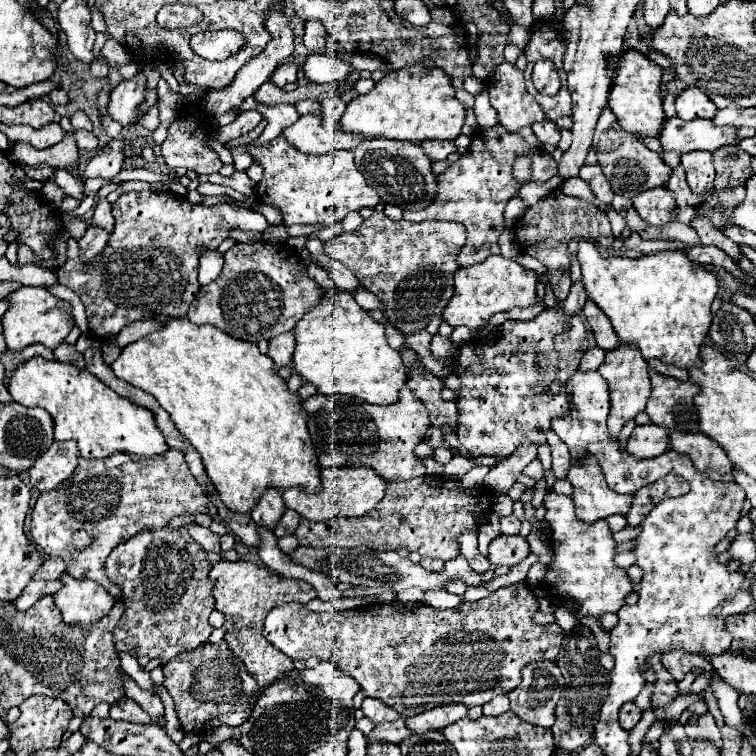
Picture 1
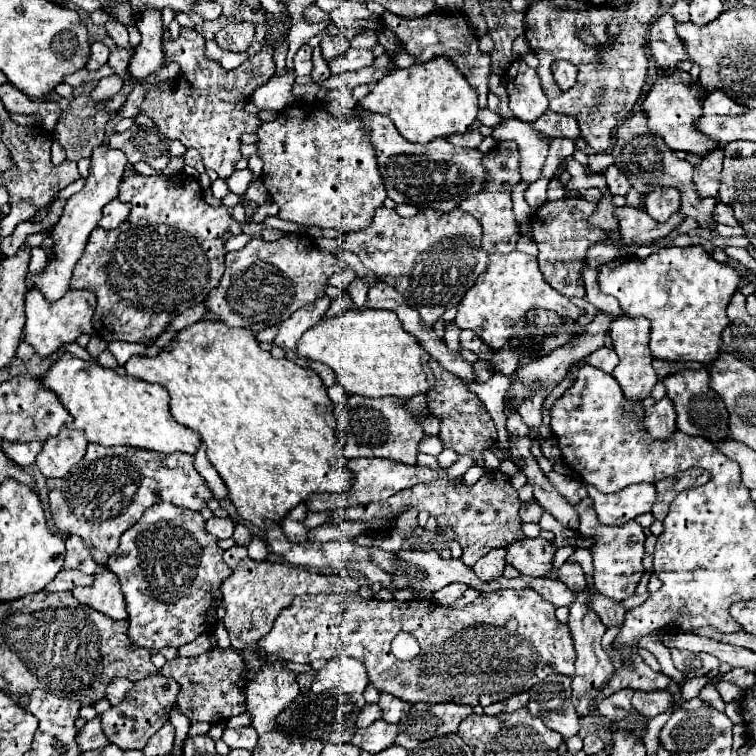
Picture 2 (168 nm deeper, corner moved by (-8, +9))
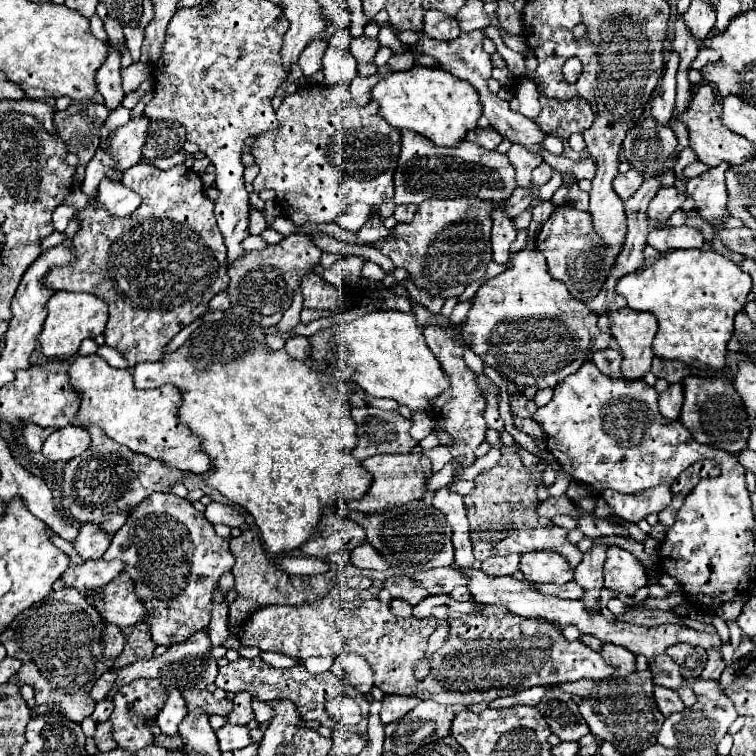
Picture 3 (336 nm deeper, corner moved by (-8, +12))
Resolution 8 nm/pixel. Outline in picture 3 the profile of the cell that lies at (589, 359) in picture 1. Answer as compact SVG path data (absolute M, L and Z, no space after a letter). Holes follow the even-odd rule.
M606 348L592 354L592 362L598 366L598 370L606 376L620 378L620 352Z

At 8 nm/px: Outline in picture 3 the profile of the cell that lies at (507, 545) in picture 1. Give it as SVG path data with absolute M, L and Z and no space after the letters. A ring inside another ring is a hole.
M552 550L526 552L520 556L520 570L526 580L542 584L566 584L574 578L566 558Z

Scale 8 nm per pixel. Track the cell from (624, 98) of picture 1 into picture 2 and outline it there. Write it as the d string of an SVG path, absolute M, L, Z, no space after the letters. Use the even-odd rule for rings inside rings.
M680 69L674 71L674 75L670 75L670 79L658 77L644 101L644 113L650 123L650 131L662 135L662 139L666 141L666 145L672 151L686 151L686 153L694 153L698 157L708 155L720 143L712 137L702 135L696 129L696 121L702 117L704 95L706 95L706 91L702 91L702 87L690 77L690 73L684 73Z

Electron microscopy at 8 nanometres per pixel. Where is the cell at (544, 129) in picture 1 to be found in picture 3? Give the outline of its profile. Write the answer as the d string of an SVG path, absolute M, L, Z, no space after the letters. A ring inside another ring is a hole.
M540 96L540 104L542 104L542 112L538 118L534 118L534 122L538 124L538 128L542 128L542 132L562 140L568 140L570 134L574 132L584 132L586 128L590 128L594 120L594 112L590 110L590 104L582 98L558 102Z

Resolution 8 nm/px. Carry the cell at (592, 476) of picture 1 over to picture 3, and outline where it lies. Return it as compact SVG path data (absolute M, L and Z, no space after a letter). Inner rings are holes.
M654 486L638 494L620 494L614 490L604 490L600 496L614 510L614 514L626 522L640 522L652 512L658 514L672 500L670 486Z

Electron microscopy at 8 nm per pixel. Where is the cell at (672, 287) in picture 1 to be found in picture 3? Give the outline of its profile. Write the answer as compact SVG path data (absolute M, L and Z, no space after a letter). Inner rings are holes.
M666 250L660 256L646 259L636 272L622 276L616 292L634 310L644 310L656 316L658 334L652 342L652 352L658 358L680 360L688 366L724 368L726 344L734 332L734 316L746 304L752 288L750 274L712 250Z

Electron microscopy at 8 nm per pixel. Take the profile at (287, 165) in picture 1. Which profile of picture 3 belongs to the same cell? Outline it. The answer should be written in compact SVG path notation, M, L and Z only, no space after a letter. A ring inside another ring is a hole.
M310 84L298 88L286 96L276 110L276 118L280 126L276 130L264 132L252 146L252 156L260 168L258 176L254 178L254 192L260 190L274 190L276 200L284 208L284 214L294 220L296 224L326 224L334 222L336 216L348 210L352 204L362 202L370 206L370 218L380 218L376 206L386 204L394 198L394 168L398 166L398 152L400 152L400 132L392 128L380 114L378 104L370 102L366 106L358 106L350 92L348 84L344 86L318 86Z

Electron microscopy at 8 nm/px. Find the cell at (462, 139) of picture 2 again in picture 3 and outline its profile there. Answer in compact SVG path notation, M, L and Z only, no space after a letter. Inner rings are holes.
M474 128L474 130L470 130L466 134L466 140L474 142L474 144L480 144L480 146L484 146L488 150L494 150L502 142L502 136L494 128L486 128L486 130Z

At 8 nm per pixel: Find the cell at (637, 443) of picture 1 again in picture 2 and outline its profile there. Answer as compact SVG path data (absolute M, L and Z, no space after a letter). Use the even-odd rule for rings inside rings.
M668 397L645 410L644 427L656 439L670 437L676 431L676 411Z

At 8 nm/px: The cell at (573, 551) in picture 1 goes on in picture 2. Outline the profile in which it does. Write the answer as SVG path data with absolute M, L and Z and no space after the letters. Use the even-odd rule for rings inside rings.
M586 497L576 505L576 511L580 515L580 533L588 535L594 539L594 545L590 547L592 557L594 557L594 587L614 599L614 601L624 601L628 597L634 595L642 575L644 575L644 567L642 567L642 557L644 557L644 529L636 523L624 523L622 527L618 525L602 525L596 517L596 511L592 507L592 501Z

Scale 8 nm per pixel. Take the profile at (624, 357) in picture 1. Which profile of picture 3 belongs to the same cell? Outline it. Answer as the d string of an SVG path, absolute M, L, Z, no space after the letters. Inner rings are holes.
M620 308L616 312L610 312L608 314L610 318L610 330L612 330L612 336L618 340L618 346L620 346L620 352L624 356L622 360L622 374L626 380L640 380L646 372L650 372L650 366L652 366L652 340L654 340L654 334L658 330L658 322L652 314L646 314L646 312L636 312L632 308Z

